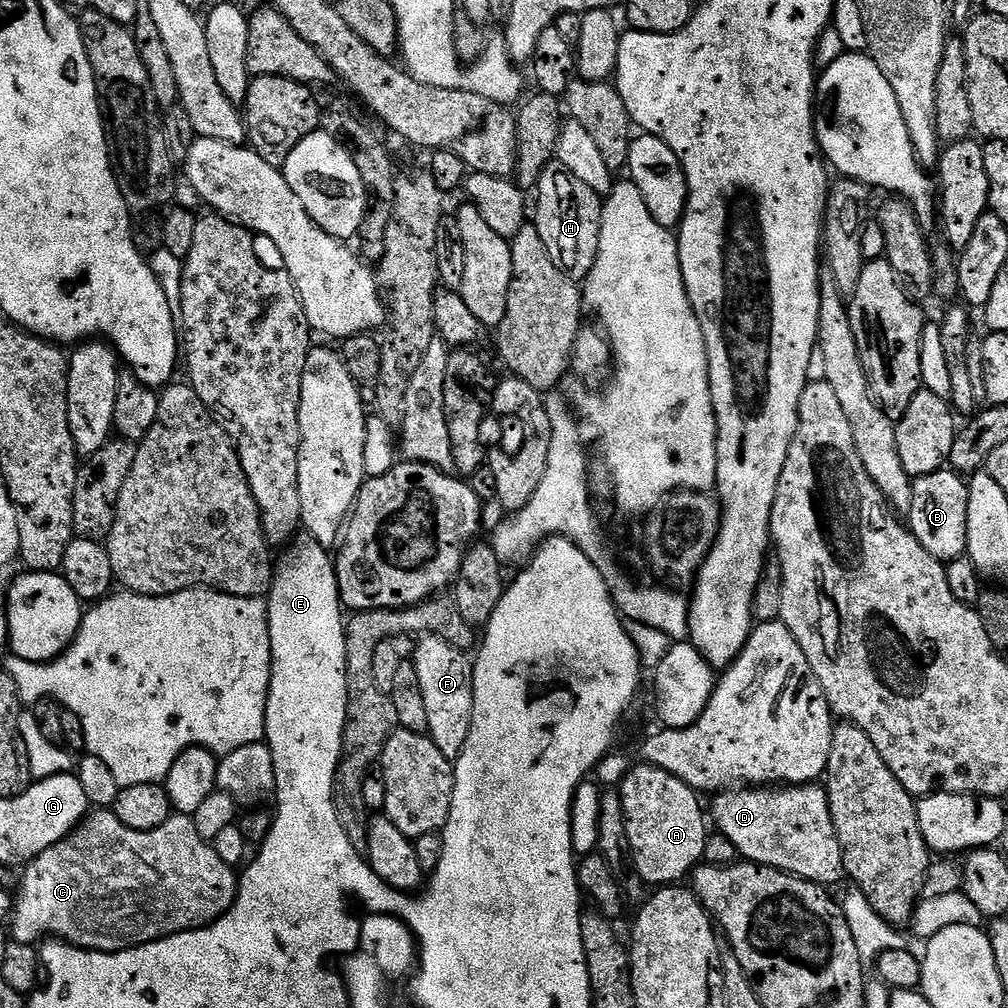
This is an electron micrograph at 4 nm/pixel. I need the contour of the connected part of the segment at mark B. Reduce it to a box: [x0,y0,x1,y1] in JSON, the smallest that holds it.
[906,470,968,562]

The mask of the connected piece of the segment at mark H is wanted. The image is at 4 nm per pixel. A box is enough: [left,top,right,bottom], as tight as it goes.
[534,162,601,282]

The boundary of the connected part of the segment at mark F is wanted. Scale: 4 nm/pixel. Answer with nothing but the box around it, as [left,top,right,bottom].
[414,634,474,761]

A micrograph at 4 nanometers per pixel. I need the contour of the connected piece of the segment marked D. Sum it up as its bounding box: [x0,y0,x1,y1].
[710,782,846,886]

